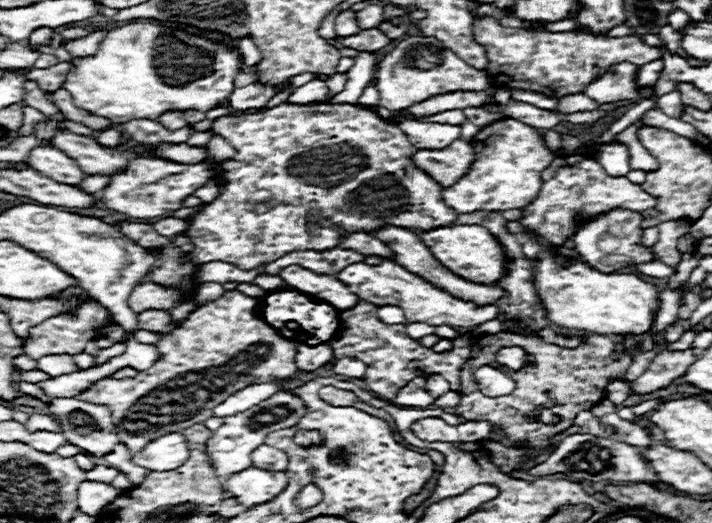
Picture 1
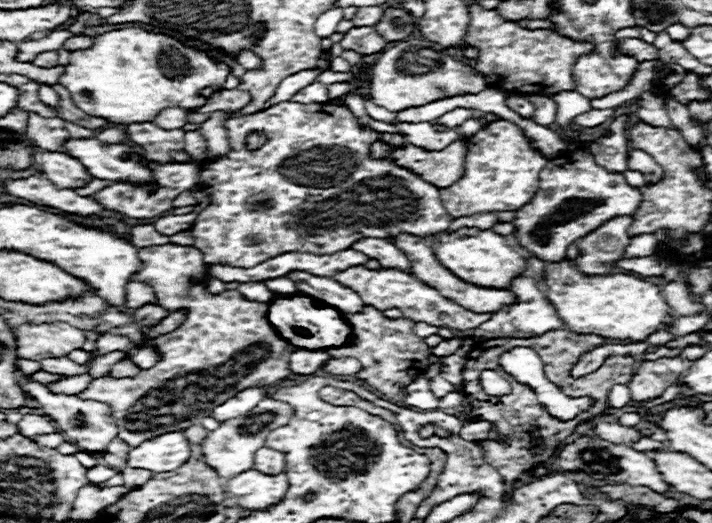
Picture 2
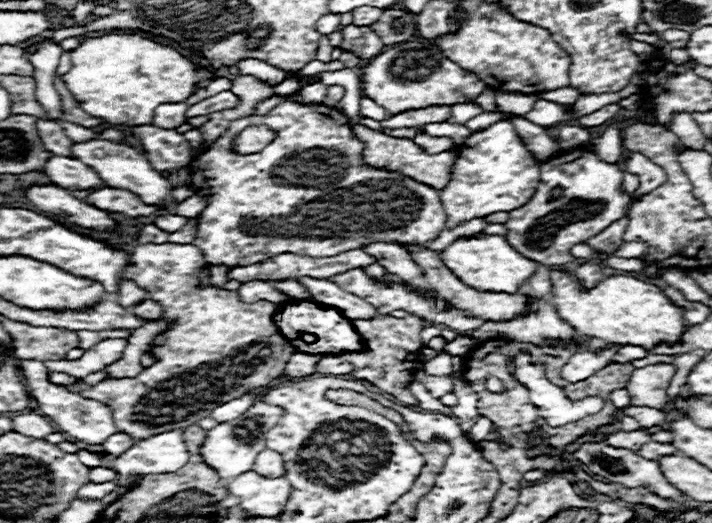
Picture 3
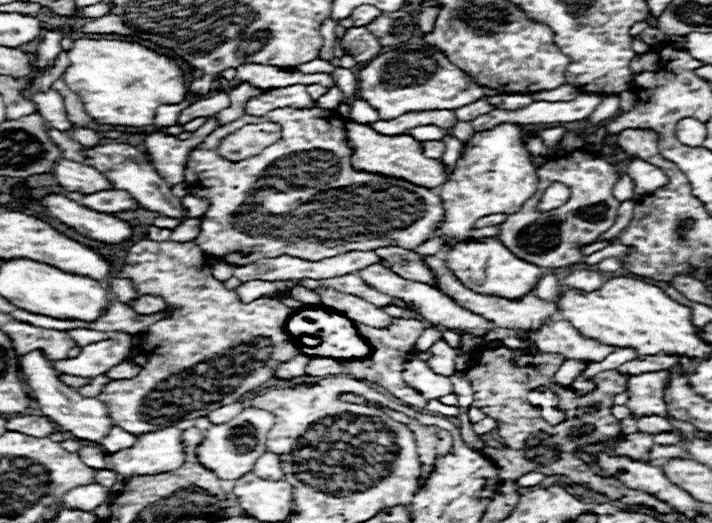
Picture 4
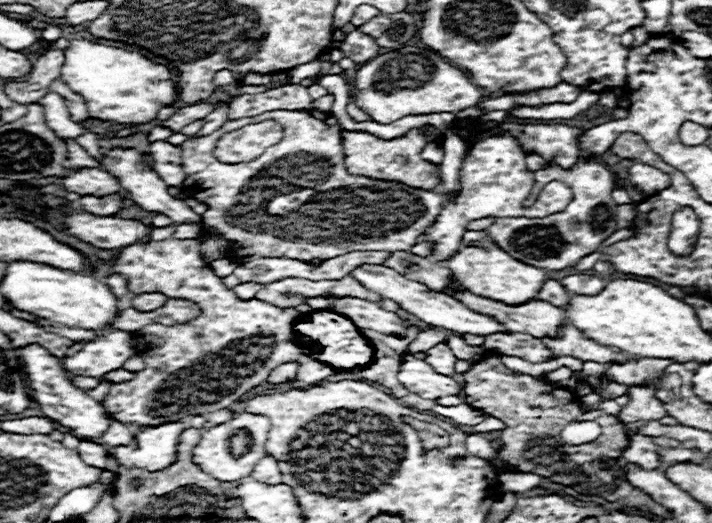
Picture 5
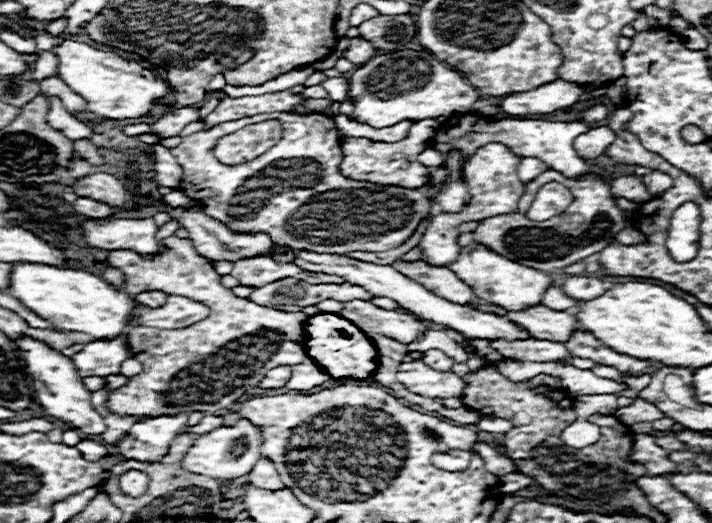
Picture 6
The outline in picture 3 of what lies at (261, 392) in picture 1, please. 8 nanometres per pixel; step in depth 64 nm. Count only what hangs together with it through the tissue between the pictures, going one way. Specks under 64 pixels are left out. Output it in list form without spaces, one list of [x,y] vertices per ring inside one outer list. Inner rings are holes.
[[[242,394],[242,396],[238,396],[238,398],[234,398],[234,400],[218,406],[218,408],[214,408],[210,416],[212,416],[216,422],[234,420],[234,418],[238,418],[240,414],[244,414],[250,406],[254,406],[256,400],[258,400],[256,394]]]

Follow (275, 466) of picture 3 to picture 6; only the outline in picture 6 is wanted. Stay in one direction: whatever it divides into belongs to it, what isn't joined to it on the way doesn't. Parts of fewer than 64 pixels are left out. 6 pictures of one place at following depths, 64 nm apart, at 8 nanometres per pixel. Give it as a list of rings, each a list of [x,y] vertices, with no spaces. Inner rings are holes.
[[[268,458],[258,460],[256,466],[252,468],[252,472],[248,474],[248,478],[250,478],[250,482],[256,484],[258,488],[272,488],[272,490],[284,488],[284,484],[282,484],[282,480],[280,480],[280,474],[278,474],[278,470],[274,468],[274,462],[268,460]]]

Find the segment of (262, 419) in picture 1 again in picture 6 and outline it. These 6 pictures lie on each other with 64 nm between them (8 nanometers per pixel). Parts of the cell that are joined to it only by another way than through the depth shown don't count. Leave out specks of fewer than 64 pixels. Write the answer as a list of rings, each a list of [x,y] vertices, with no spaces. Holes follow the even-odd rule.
[[[240,418],[234,426],[220,426],[212,432],[206,432],[196,438],[196,444],[188,450],[184,458],[184,468],[220,480],[234,480],[246,476],[256,460],[260,460],[262,446],[262,430],[256,428],[248,418]]]

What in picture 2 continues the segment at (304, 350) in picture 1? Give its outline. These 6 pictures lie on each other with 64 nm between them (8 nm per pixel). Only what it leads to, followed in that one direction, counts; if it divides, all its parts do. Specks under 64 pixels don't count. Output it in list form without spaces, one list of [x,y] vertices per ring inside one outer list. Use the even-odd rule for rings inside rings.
[[[296,348],[296,352],[290,356],[290,368],[294,374],[314,374],[320,366],[330,360],[328,350],[306,350],[306,348]]]

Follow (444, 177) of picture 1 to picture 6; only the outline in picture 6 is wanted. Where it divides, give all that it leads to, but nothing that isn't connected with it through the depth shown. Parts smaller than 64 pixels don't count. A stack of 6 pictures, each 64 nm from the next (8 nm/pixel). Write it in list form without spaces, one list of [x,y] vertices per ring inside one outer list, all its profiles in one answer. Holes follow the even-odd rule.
[[[426,119],[416,122],[408,136],[398,142],[374,142],[368,138],[342,138],[342,152],[344,160],[340,164],[340,172],[352,180],[368,180],[374,184],[392,184],[402,188],[422,188],[428,184],[428,168],[422,166],[416,156],[424,151],[440,124],[435,119]]]

